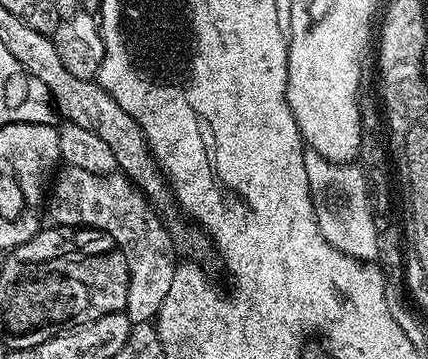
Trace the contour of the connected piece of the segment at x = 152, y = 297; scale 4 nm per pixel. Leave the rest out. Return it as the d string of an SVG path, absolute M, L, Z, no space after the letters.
M71 169L71 177L54 178L45 209L55 225L90 227L108 233L125 255L129 267L129 295L126 314L130 321L154 322L165 294L177 272L177 250L168 226L151 210L152 202L135 182L122 175L90 173Z

